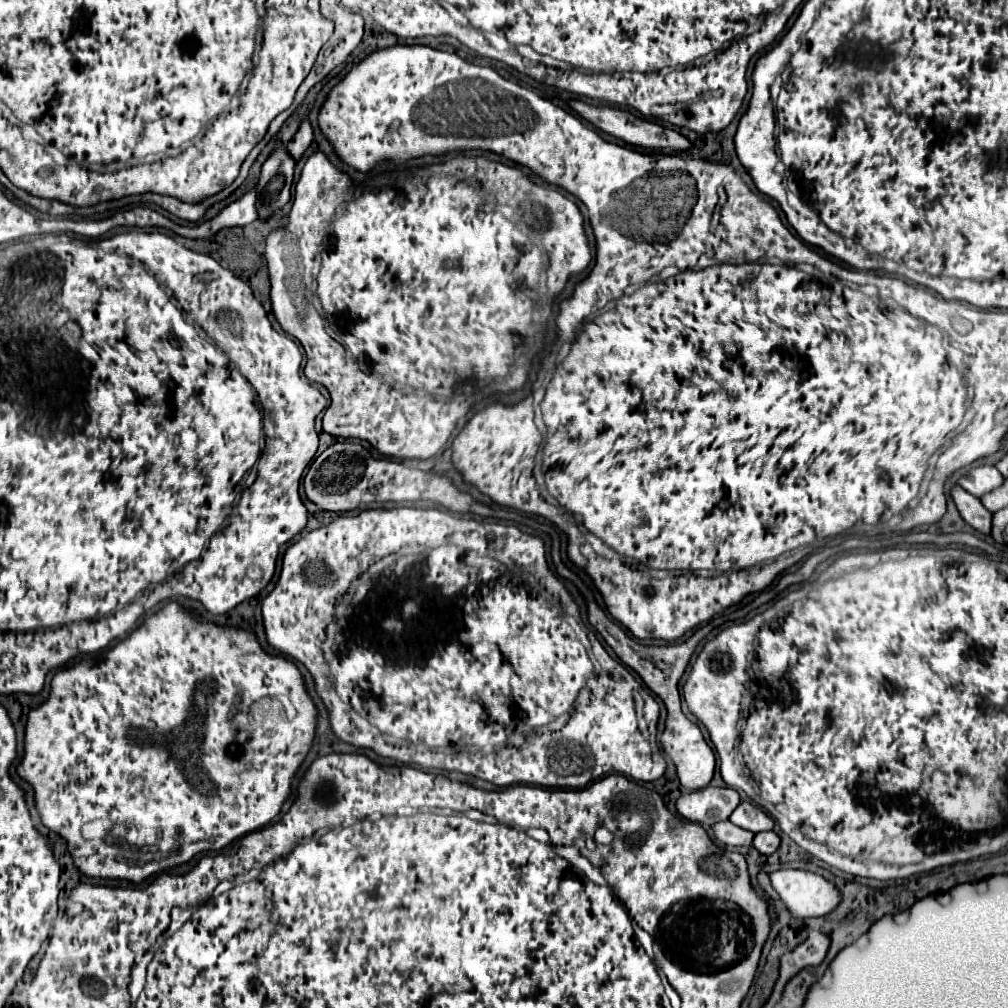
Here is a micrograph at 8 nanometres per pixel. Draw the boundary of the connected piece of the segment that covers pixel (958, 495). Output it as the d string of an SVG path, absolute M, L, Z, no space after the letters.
M954 487L952 489L952 497L956 501L956 507L962 515L962 519L972 525L976 531L990 535L992 529L992 513L980 503L978 497L968 495L968 491L964 491L962 487Z

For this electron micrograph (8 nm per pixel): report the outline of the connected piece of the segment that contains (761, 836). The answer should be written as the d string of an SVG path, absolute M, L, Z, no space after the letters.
M764 831L764 833L756 833L754 835L754 847L762 853L762 855L772 855L780 845L780 837L774 831Z

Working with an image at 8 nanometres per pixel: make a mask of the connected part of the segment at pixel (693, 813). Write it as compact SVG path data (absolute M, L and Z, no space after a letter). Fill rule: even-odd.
M706 787L682 795L676 801L676 809L688 821L702 825L716 825L720 821L726 821L732 815L732 811L738 807L738 803L740 803L738 791L730 787L724 789Z

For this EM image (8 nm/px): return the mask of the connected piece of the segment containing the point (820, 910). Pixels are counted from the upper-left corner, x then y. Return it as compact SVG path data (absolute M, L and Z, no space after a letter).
M774 871L770 879L772 887L778 891L794 917L824 917L842 901L842 895L832 881L810 871Z

